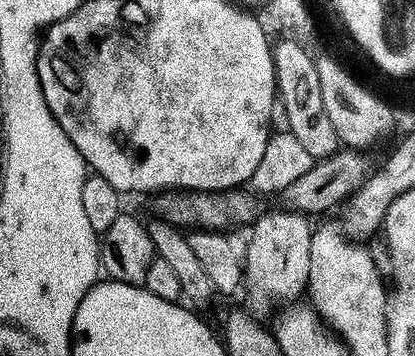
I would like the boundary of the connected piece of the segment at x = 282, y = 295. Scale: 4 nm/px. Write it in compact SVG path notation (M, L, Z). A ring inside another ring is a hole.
M278 209L271 210L268 214L260 213L249 226L251 235L247 238L247 254L245 250L241 261L243 286L251 301L252 311L267 310L278 302L292 303L307 288L312 223L307 223L310 222L308 215L300 214L298 210Z

